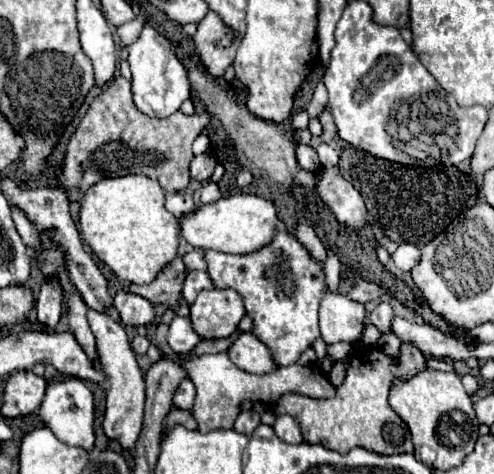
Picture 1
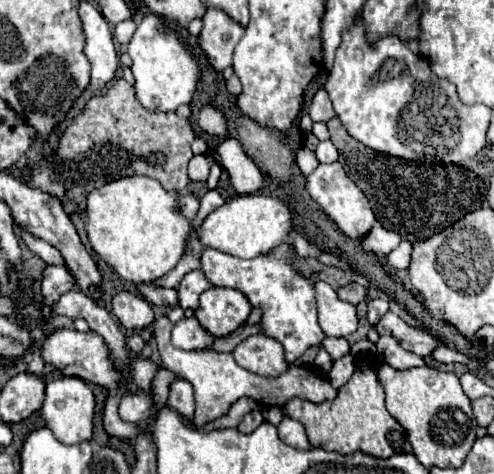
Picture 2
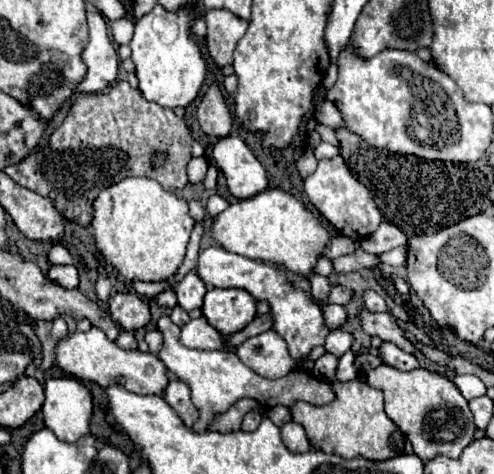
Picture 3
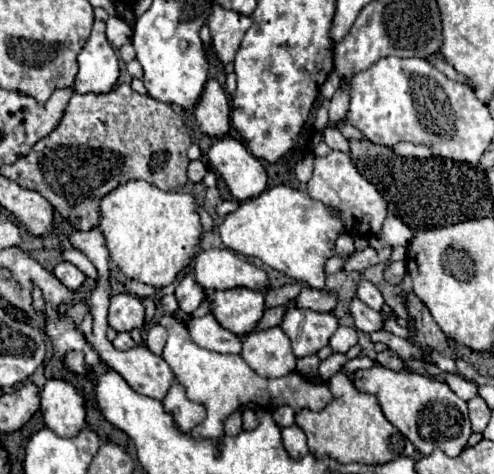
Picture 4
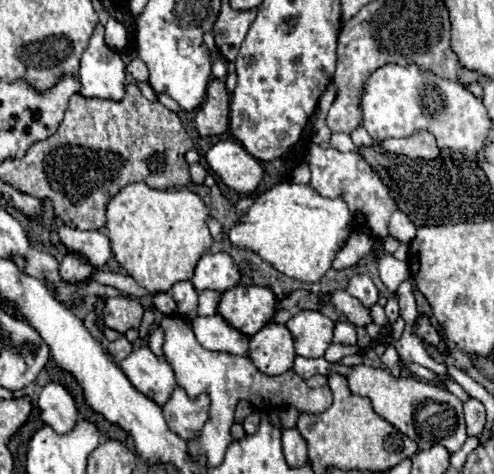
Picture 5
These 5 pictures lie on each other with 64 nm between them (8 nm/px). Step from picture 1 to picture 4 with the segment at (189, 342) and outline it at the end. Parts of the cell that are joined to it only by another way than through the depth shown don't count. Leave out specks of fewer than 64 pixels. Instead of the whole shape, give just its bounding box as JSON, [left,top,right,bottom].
[188,314,242,354]

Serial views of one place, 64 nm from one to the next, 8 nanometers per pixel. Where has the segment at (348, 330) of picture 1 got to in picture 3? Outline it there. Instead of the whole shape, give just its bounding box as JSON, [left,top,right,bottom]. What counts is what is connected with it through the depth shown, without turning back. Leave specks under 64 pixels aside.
[212,188,346,330]

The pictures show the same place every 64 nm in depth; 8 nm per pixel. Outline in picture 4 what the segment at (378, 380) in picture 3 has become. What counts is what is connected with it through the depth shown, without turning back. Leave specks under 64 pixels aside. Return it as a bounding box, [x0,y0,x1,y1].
[352,366,472,458]

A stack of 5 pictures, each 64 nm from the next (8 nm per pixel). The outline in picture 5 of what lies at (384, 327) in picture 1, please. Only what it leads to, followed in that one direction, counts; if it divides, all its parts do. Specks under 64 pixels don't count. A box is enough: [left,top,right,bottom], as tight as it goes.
[346,274,378,308]

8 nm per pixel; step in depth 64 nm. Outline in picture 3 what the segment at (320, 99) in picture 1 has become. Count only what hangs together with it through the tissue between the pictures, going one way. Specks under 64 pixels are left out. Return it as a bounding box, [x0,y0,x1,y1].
[316,100,346,130]

